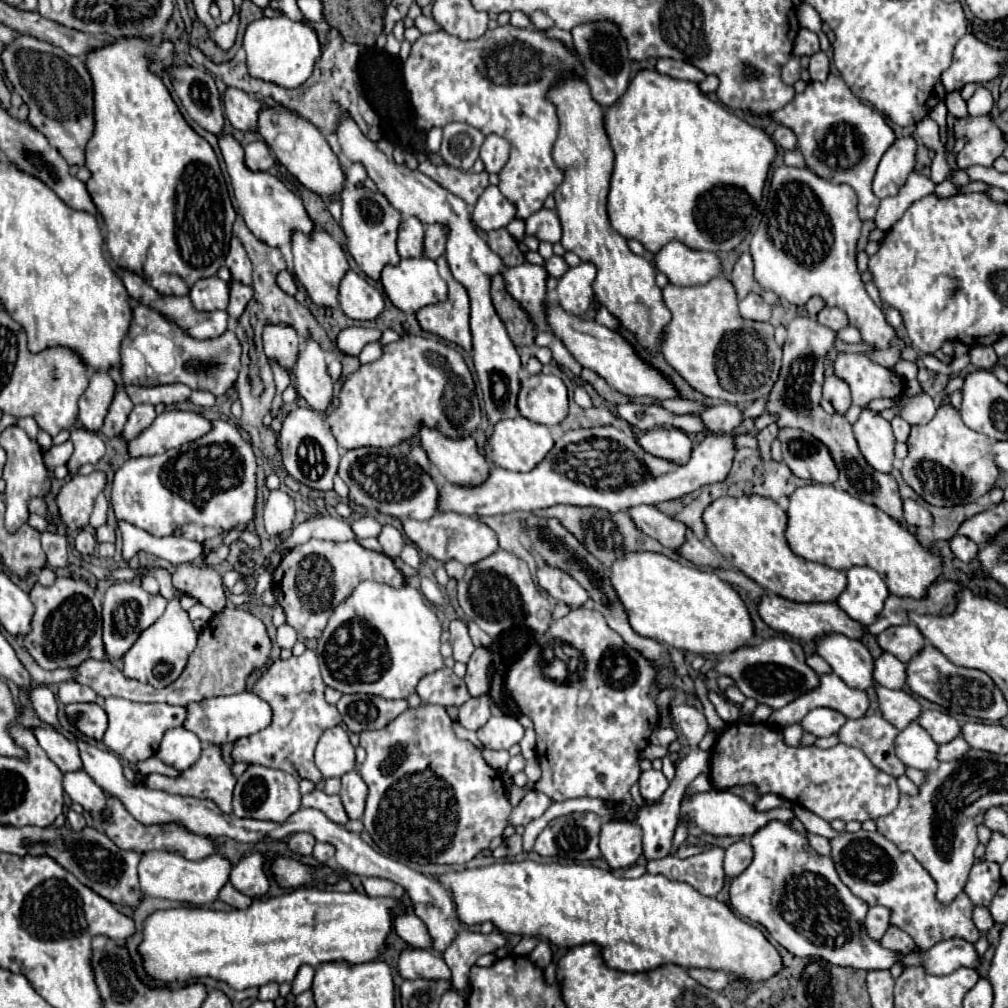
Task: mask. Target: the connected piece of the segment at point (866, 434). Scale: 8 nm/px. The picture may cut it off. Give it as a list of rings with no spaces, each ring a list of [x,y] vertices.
[[[863,408],[857,422],[853,424],[853,432],[865,460],[879,472],[891,472],[895,460],[895,438],[891,424],[879,412]]]

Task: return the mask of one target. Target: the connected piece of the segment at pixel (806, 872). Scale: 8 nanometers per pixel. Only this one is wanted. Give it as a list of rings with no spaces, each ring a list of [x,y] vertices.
[[[779,820],[769,822],[765,828],[755,832],[751,836],[751,846],[753,846],[753,862],[749,868],[739,874],[737,878],[731,880],[729,896],[731,896],[731,906],[747,920],[761,924],[769,930],[769,934],[789,952],[795,956],[819,956],[825,958],[827,962],[843,968],[855,968],[855,970],[889,970],[893,964],[905,966],[921,966],[925,972],[933,976],[943,976],[951,974],[957,968],[969,966],[977,968],[979,958],[975,952],[975,946],[971,942],[965,942],[961,938],[949,938],[937,942],[929,950],[915,948],[911,952],[897,952],[885,948],[879,940],[873,940],[865,928],[865,916],[867,916],[867,904],[861,902],[861,898],[853,896],[851,890],[841,882],[841,878],[835,872],[833,860],[829,856],[817,854],[807,838],[803,838],[799,832],[795,832],[789,824],[783,824]]]

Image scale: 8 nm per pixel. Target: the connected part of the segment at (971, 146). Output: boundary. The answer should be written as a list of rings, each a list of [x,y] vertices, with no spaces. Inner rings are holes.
[[[989,116],[969,118],[965,126],[961,126],[961,132],[967,132],[969,144],[961,152],[957,152],[955,160],[959,168],[969,168],[977,164],[989,168],[1005,150],[1001,130],[991,122]]]

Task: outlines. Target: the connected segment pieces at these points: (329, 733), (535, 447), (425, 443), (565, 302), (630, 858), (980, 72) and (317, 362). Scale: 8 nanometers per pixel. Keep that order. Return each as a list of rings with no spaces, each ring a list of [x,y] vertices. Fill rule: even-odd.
[[[333,726],[323,732],[315,750],[315,764],[323,778],[343,776],[345,772],[357,768],[355,748],[351,746],[349,736],[341,726]]]
[[[517,416],[513,420],[499,422],[493,428],[493,434],[489,436],[489,446],[491,446],[491,458],[489,460],[495,460],[495,464],[499,464],[505,470],[531,472],[549,454],[553,444],[555,444],[555,440],[553,440],[551,430],[547,426],[535,424],[523,416]]]
[[[421,428],[421,446],[425,448],[429,460],[445,476],[449,484],[455,486],[481,486],[489,476],[489,462],[479,452],[477,442],[469,438],[449,440],[441,432],[431,428]]]
[[[581,262],[575,268],[569,268],[561,278],[557,287],[548,292],[548,301],[557,304],[569,314],[585,314],[589,304],[593,302],[593,284],[595,266],[591,262]]]
[[[609,820],[601,826],[601,854],[609,868],[629,868],[643,854],[641,828],[627,820]]]
[[[965,34],[955,50],[951,66],[941,74],[941,82],[945,94],[961,90],[969,82],[987,82],[995,78],[1001,70],[997,70],[1005,52],[993,50],[977,40],[973,34]]]
[[[313,338],[305,340],[305,348],[299,350],[297,362],[293,366],[293,376],[295,376],[295,382],[297,382],[297,394],[301,398],[305,398],[307,404],[313,410],[325,412],[327,406],[329,406],[329,402],[331,402],[331,398],[333,398],[333,380],[327,374],[327,356],[325,356],[325,350],[321,348],[321,344],[317,340],[313,340]]]

